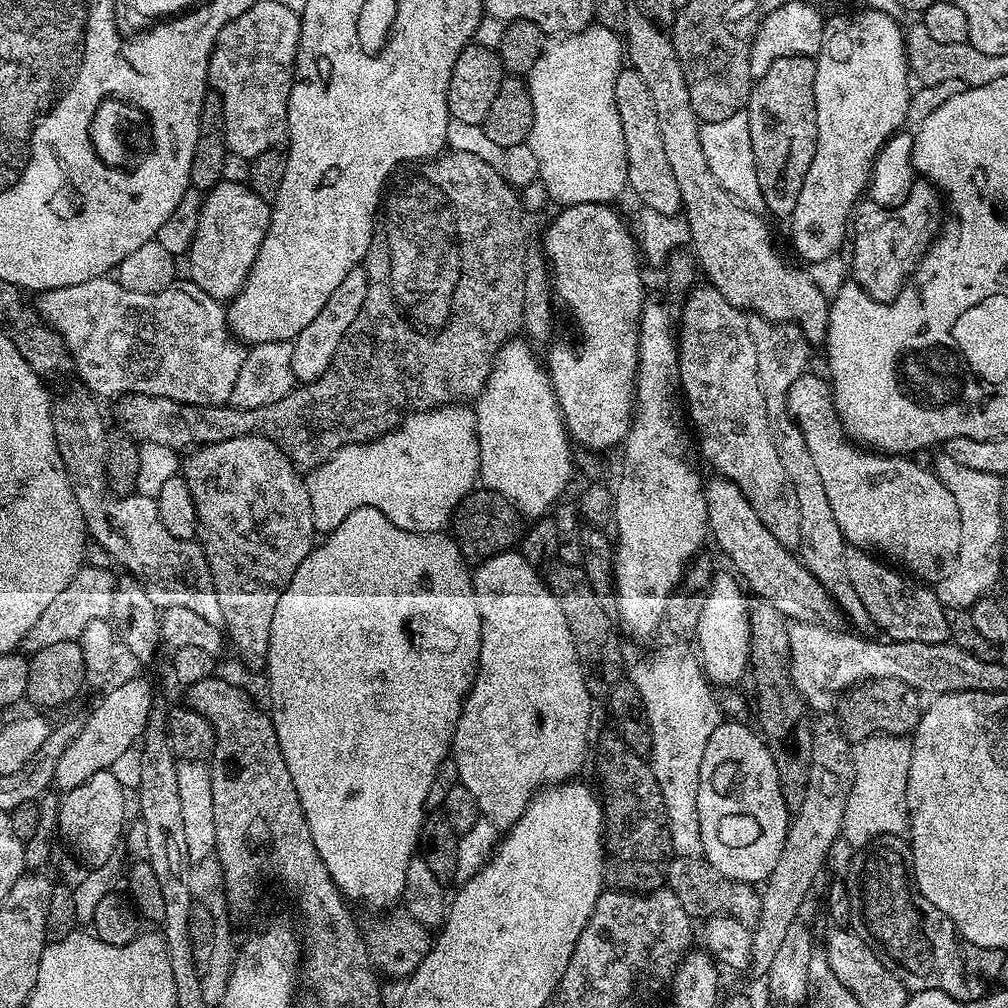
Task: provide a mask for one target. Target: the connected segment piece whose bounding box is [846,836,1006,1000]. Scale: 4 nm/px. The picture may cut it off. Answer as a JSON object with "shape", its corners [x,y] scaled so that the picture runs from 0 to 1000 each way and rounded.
{"shape":[[[872,829],[846,849],[849,850],[841,861],[841,869],[839,868],[845,900],[844,920],[873,947],[879,962],[886,964],[901,979],[902,985],[935,982],[942,986],[942,990],[969,992],[987,977],[984,975],[992,972],[992,963],[998,955],[997,941],[971,940],[961,937],[949,925],[946,915],[942,915],[942,911],[938,911],[931,899],[927,899],[909,882],[903,860],[905,842],[897,829]]]}

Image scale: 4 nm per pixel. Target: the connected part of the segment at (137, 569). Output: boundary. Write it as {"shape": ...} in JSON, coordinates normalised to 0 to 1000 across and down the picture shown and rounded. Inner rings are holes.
{"shape":[[[82,383],[74,384],[53,400],[52,415],[58,449],[65,462],[73,494],[83,511],[86,531],[90,535],[92,532],[101,547],[108,548],[125,566],[132,567],[139,574],[138,582],[156,604],[181,601],[192,605],[192,609],[204,613],[204,617],[221,620],[212,573],[197,538],[173,534],[173,530],[161,522],[152,493],[138,490],[116,492],[109,487],[103,467],[108,426],[103,425],[99,405],[95,402],[98,401],[96,394]]]}

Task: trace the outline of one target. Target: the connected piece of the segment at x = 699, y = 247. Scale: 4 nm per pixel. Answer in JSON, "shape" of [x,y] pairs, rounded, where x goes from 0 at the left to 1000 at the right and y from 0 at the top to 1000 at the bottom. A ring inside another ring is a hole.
{"shape":[[[638,14],[624,15],[621,60],[633,73],[637,73],[637,81],[645,85],[649,109],[653,113],[653,130],[657,132],[657,146],[661,149],[665,169],[669,169],[669,181],[673,181],[685,246],[690,249],[688,258],[693,269],[695,266],[702,273],[701,281],[711,286],[716,296],[729,306],[770,321],[791,321],[798,329],[799,337],[816,338],[821,331],[822,295],[817,295],[816,288],[796,267],[778,259],[777,252],[766,239],[766,230],[757,218],[759,215],[738,206],[713,183],[701,164],[693,139],[696,123],[688,113],[688,105],[685,105],[681,77],[666,35]]]}

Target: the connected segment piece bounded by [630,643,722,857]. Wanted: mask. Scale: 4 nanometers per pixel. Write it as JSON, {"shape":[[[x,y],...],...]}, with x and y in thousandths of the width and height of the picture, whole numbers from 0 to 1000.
{"shape":[[[667,639],[657,640],[641,659],[635,659],[625,667],[625,674],[639,693],[638,705],[641,707],[643,723],[647,726],[645,757],[659,793],[666,844],[671,849],[693,850],[696,842],[690,793],[696,748],[700,748],[700,736],[704,728],[715,721],[716,702],[712,694],[706,691],[707,684],[699,672],[698,664],[688,656],[686,659],[683,655],[671,655],[672,640]]]}

